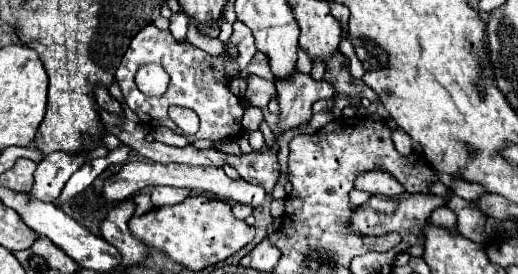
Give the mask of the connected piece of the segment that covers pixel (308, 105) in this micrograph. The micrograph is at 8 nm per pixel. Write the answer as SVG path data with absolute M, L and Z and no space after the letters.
M298 71L294 75L294 81L282 81L282 85L276 85L280 105L280 133L308 125L312 117L312 103L334 97L334 87L328 81L316 81L310 75Z

